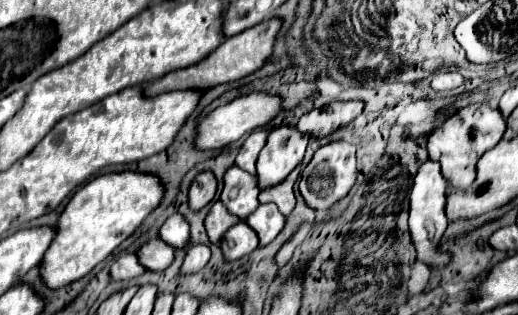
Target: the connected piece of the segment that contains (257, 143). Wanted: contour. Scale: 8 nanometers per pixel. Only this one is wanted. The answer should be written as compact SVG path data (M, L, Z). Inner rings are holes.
M258 129L254 133L250 133L250 137L244 141L238 157L236 157L236 165L252 175L256 175L256 159L266 143L266 137L268 137L268 131L264 129Z

